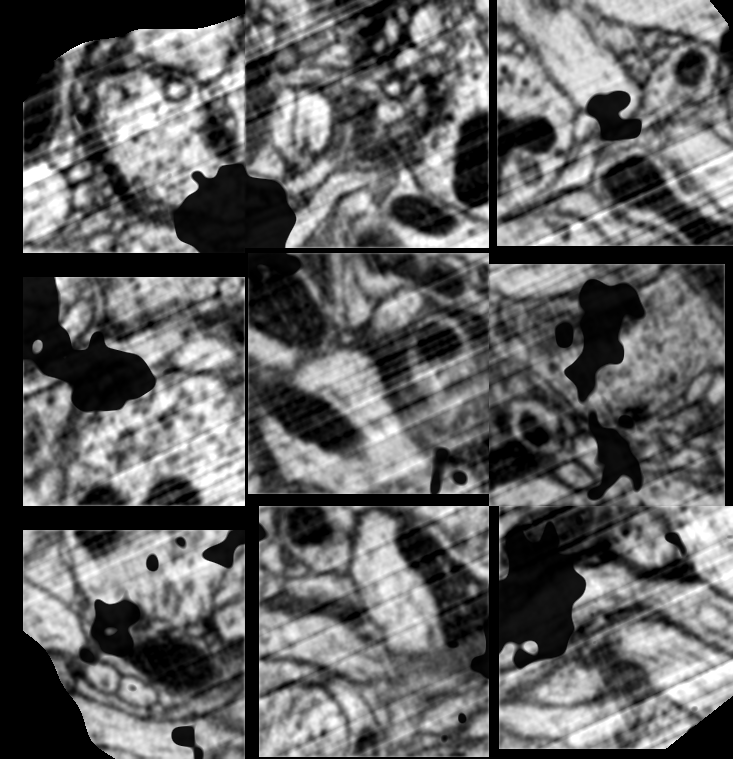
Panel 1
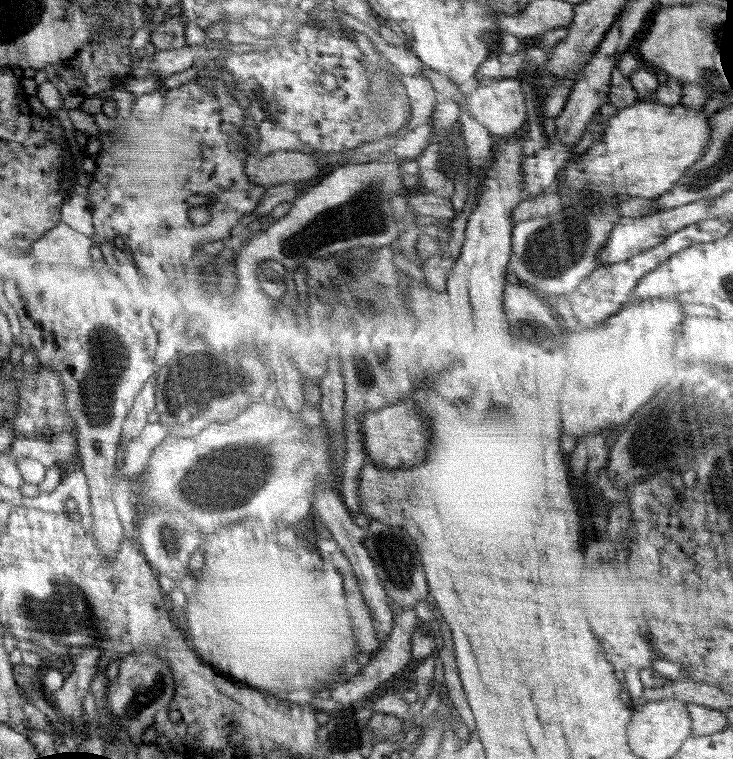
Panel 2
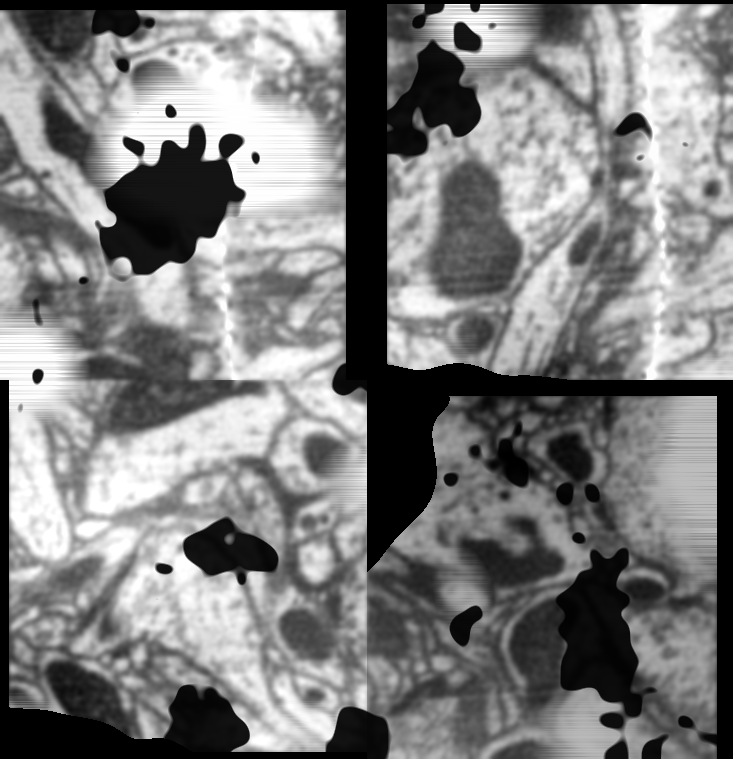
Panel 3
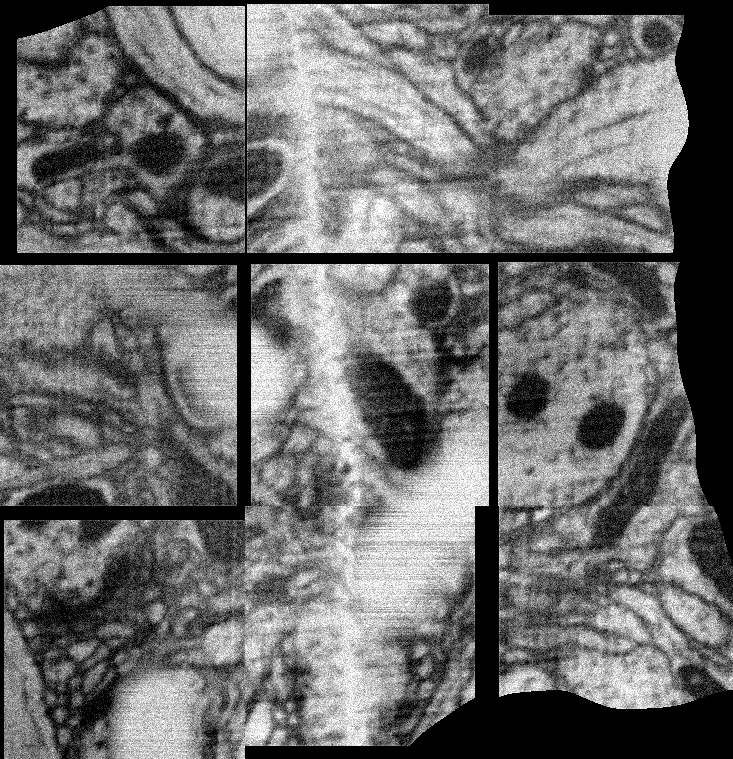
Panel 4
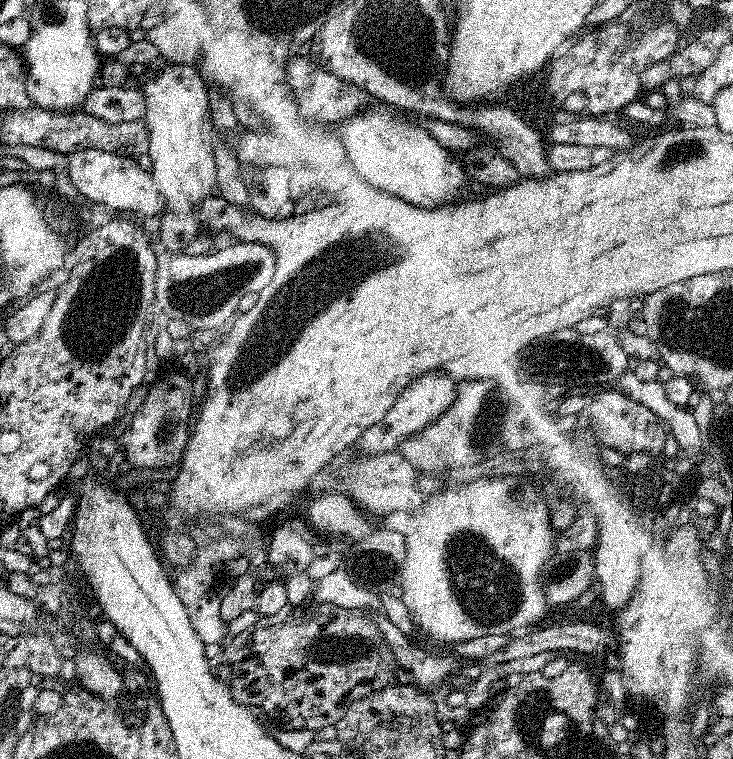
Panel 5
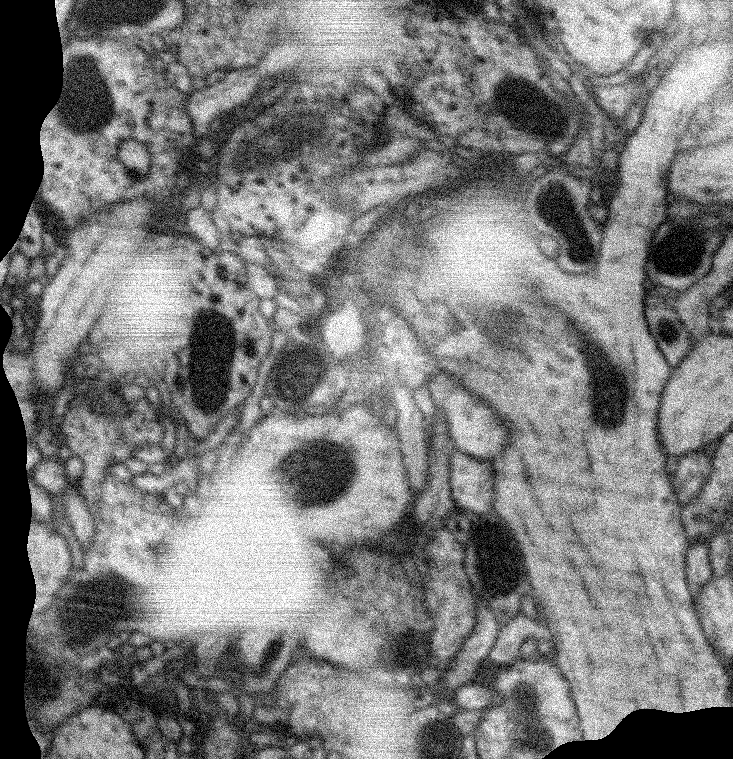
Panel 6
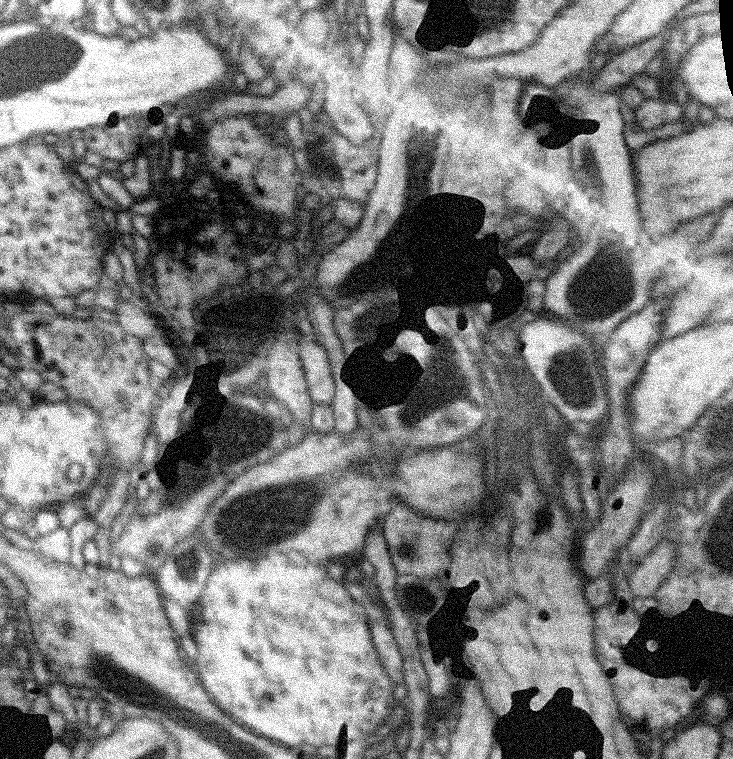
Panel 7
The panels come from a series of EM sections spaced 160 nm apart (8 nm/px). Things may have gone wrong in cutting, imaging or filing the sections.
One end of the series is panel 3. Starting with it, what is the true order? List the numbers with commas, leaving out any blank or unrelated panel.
3, 1, 4, 7, 2, 6, 5

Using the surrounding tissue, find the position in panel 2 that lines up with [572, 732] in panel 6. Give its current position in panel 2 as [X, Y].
[467, 742]

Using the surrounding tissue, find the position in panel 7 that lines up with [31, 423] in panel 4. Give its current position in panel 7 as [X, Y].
[358, 148]

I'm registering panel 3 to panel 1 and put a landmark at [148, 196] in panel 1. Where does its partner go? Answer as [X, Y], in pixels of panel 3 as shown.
[729, 85]

